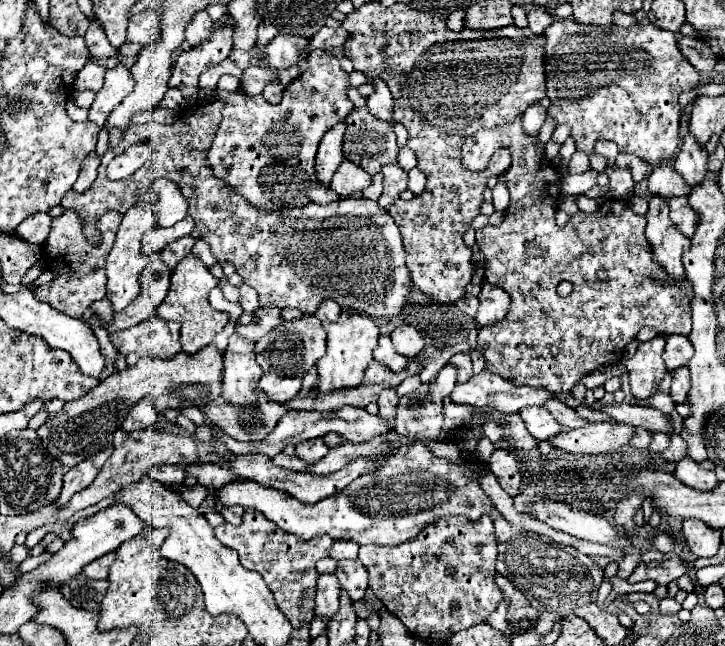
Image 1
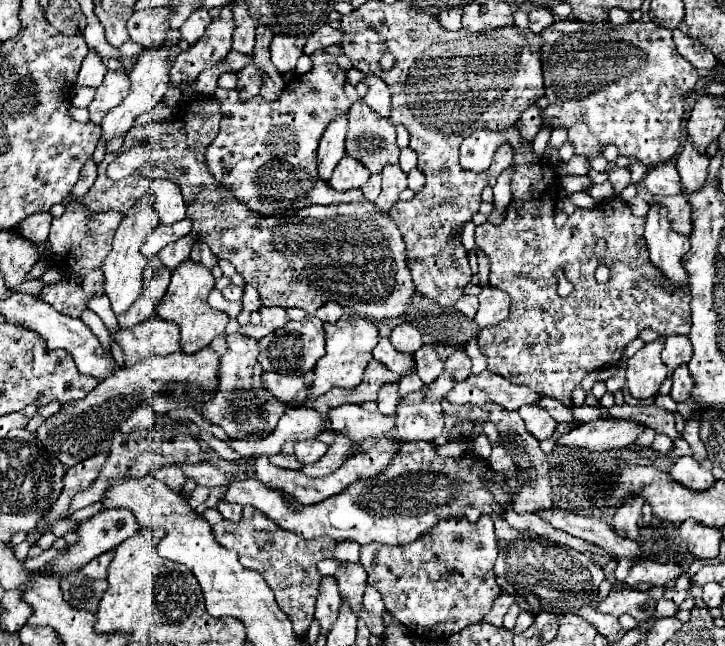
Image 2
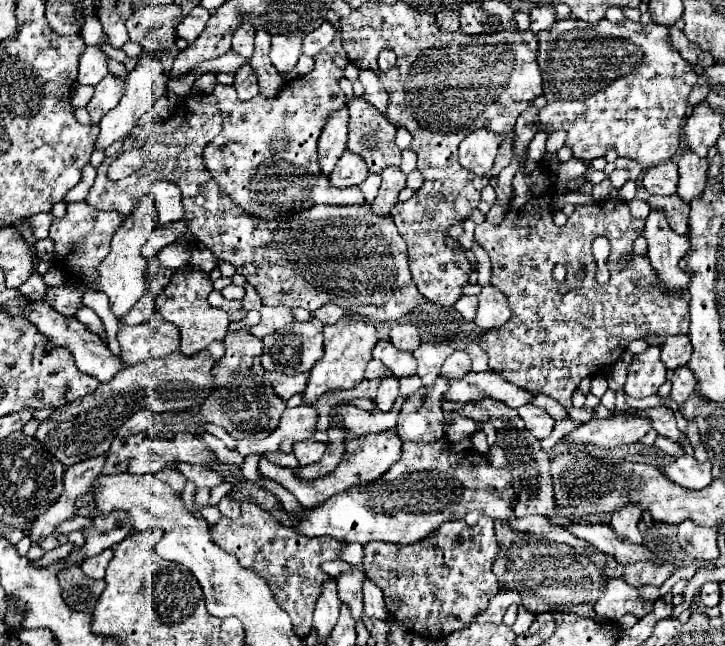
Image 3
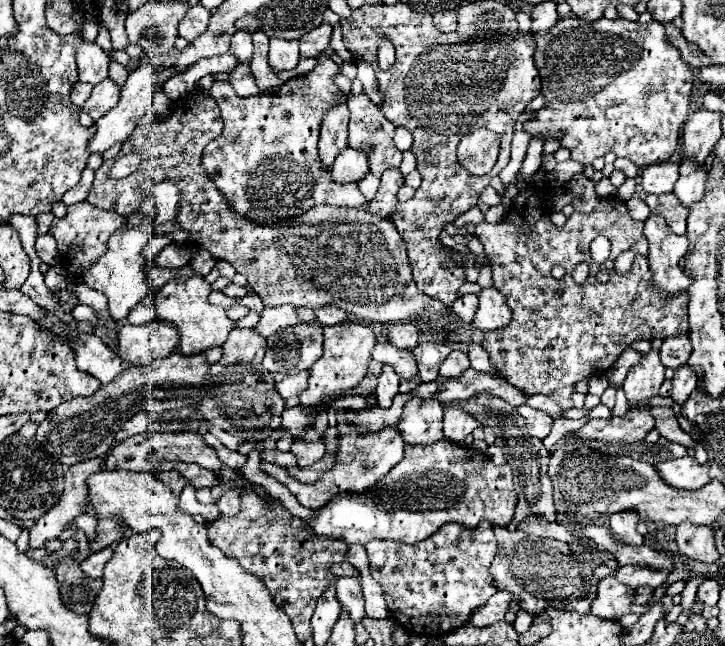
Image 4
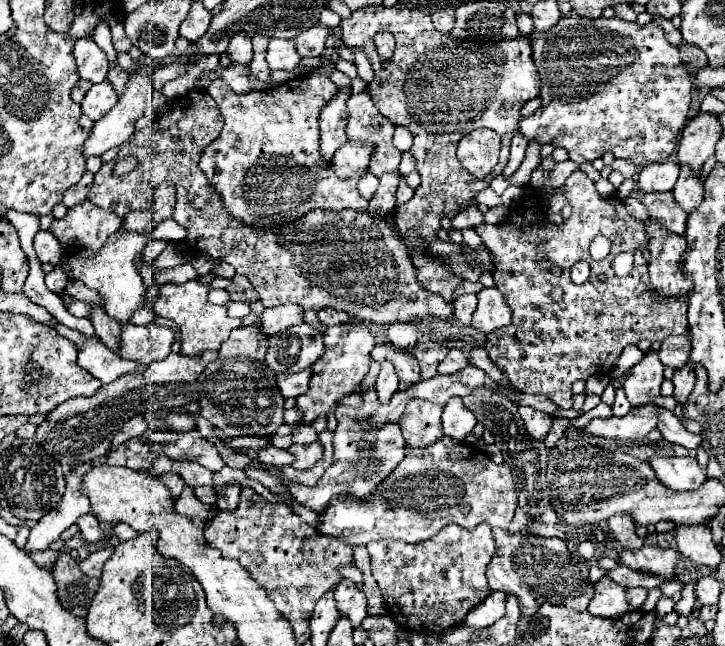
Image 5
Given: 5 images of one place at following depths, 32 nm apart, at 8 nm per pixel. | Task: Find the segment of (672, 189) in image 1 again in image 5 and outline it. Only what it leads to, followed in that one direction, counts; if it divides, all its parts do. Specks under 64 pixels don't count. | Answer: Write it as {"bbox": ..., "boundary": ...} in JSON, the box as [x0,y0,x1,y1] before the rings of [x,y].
{"bbox":[638,162,680,192],"boundary":[[[662,162],[644,166],[638,174],[638,186],[644,192],[670,192],[678,180],[680,166],[676,162]]]}

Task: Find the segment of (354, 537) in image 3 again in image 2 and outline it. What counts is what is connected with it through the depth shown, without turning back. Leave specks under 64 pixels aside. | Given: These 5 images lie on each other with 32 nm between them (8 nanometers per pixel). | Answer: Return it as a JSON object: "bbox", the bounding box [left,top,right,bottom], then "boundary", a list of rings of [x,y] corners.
{"bbox":[224,442,504,546],"boundary":[[[404,442],[386,470],[376,476],[356,480],[356,484],[350,484],[344,492],[322,500],[320,504],[304,506],[296,500],[286,500],[280,490],[272,490],[252,478],[230,482],[224,492],[224,500],[254,506],[280,528],[296,532],[306,540],[326,534],[336,542],[350,540],[358,544],[380,542],[396,546],[416,540],[432,528],[436,520],[458,516],[468,522],[476,522],[480,514],[500,514],[500,504],[486,490],[488,480],[504,486],[504,476],[490,470],[490,466],[472,452],[458,458],[444,458],[438,456],[436,448],[428,442]]]}

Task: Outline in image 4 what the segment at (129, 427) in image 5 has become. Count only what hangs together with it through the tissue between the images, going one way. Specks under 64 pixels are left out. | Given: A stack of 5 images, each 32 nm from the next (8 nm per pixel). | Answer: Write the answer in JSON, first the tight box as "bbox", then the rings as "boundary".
{"bbox":[116,412,150,440],"boundary":[[[140,412],[140,414],[134,414],[124,426],[122,426],[122,430],[116,434],[116,440],[126,440],[128,436],[134,436],[134,434],[140,434],[140,432],[144,432],[144,430],[148,430],[148,426],[150,426],[150,414],[148,412]]]}

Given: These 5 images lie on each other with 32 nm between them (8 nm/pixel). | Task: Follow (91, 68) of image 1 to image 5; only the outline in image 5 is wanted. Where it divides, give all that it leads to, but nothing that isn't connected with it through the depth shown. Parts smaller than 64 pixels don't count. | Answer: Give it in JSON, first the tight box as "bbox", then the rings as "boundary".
{"bbox":[74,38,108,84],"boundary":[[[78,38],[74,46],[74,56],[78,64],[78,76],[80,80],[88,80],[92,84],[104,82],[108,76],[108,58],[106,54],[96,46],[94,40]]]}

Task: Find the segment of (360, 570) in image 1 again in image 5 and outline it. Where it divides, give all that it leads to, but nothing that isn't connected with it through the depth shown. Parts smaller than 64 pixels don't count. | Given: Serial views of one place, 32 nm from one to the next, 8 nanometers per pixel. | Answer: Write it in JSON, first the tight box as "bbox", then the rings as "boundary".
{"bbox":[334,578,368,628],"boundary":[[[342,578],[338,582],[338,586],[334,588],[334,598],[338,602],[340,614],[348,616],[352,620],[354,628],[358,628],[360,622],[368,616],[368,612],[366,612],[366,596],[364,596],[364,592],[358,590],[358,586],[352,580]]]}

